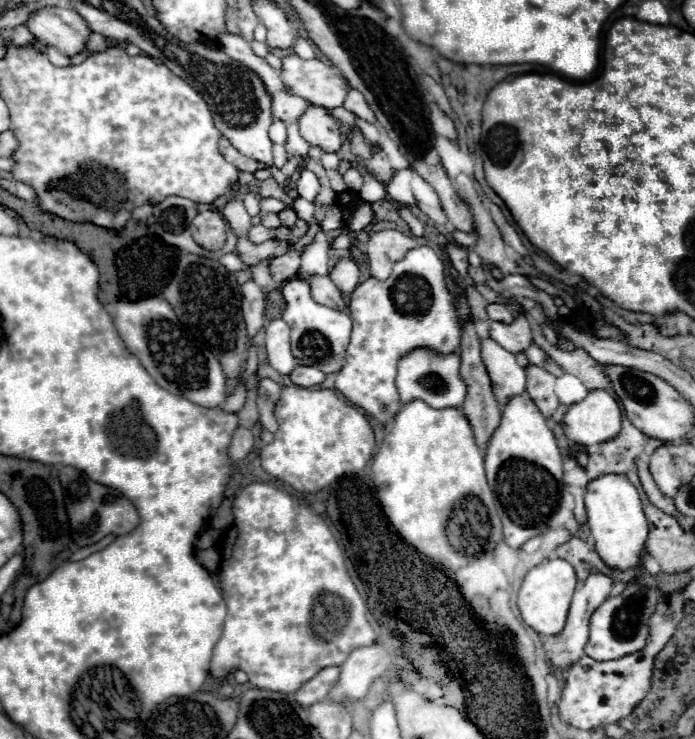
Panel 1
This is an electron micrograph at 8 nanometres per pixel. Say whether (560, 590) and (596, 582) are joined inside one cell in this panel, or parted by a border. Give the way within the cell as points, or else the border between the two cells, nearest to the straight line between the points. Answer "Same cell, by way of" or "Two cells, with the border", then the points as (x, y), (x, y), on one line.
Two cells, with the border (544, 638), (558, 634), (564, 628), (568, 610), (570, 609), (578, 583)

